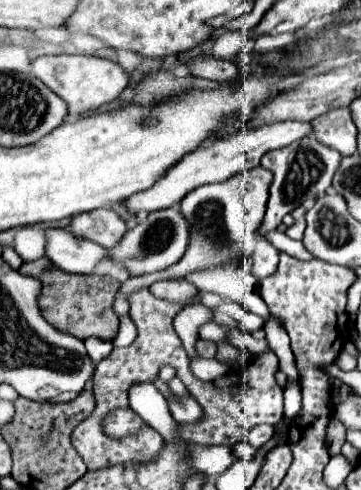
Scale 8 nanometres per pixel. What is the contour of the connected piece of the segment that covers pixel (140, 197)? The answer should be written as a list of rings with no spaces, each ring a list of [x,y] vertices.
[[[286,120],[286,122],[276,122],[276,124],[266,124],[260,128],[244,128],[236,134],[228,134],[224,138],[218,138],[216,142],[202,146],[190,154],[186,154],[178,164],[174,164],[150,190],[138,192],[126,200],[126,206],[132,214],[148,214],[158,208],[168,208],[172,204],[178,204],[182,196],[186,196],[190,190],[202,186],[202,184],[212,184],[212,182],[224,182],[232,178],[234,174],[240,174],[244,170],[260,166],[260,158],[270,152],[278,150],[284,146],[290,146],[292,142],[312,134],[310,122],[296,122],[296,120]]]

